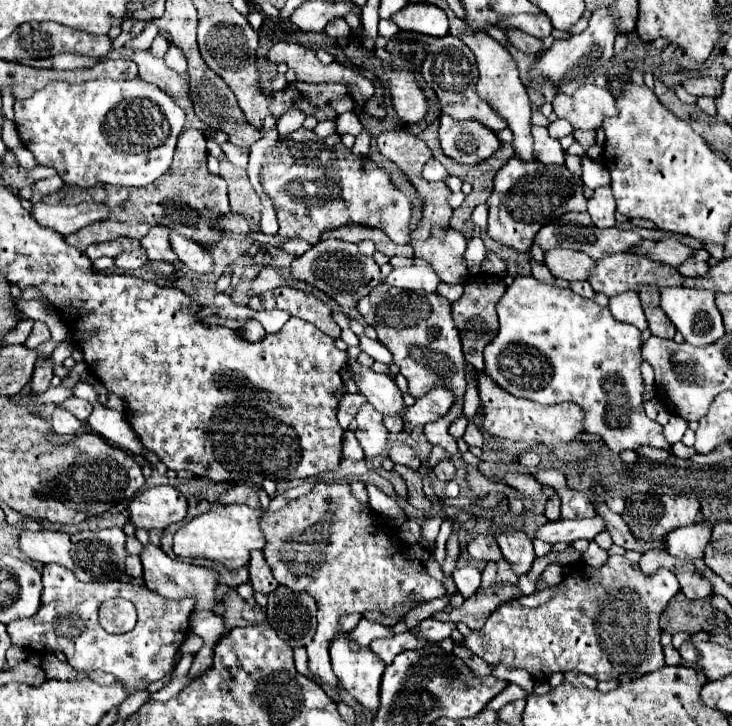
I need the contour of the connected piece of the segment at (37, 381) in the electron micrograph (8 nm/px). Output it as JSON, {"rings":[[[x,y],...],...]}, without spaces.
{"rings":[[[44,361],[42,365],[38,365],[36,369],[34,369],[34,375],[32,375],[32,391],[36,393],[36,395],[42,395],[48,387],[50,387],[50,379],[54,377],[54,373],[52,373],[52,369],[50,369],[50,365]]]}

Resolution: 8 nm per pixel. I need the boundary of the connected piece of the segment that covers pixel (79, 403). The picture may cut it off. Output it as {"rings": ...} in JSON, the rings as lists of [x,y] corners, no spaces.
{"rings":[[[68,397],[66,401],[58,403],[58,407],[72,411],[72,415],[76,415],[82,423],[84,423],[84,421],[90,417],[90,413],[92,413],[92,405],[90,405],[88,401],[84,401],[84,399],[78,399],[78,397]]]}

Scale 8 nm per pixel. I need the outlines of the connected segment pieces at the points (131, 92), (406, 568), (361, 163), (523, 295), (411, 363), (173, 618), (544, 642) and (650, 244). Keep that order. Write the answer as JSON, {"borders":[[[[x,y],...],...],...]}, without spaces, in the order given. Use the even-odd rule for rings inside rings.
{"borders":[[[[140,77],[130,79],[130,81],[114,81],[114,79],[96,79],[96,81],[88,81],[88,83],[80,83],[80,85],[68,85],[64,81],[54,81],[50,85],[46,85],[44,89],[40,89],[40,93],[34,93],[30,99],[24,101],[16,101],[14,103],[14,121],[18,127],[18,135],[24,143],[26,149],[30,149],[36,157],[36,161],[40,165],[48,165],[54,167],[58,171],[58,175],[62,177],[62,181],[66,185],[78,185],[78,187],[92,187],[96,183],[110,183],[110,185],[130,185],[130,187],[142,187],[142,185],[150,185],[154,183],[172,163],[172,155],[176,149],[176,139],[184,127],[184,111],[182,107],[178,107],[174,103],[172,97],[168,97],[162,89],[158,89],[152,83],[142,81]]],[[[316,483],[314,489],[302,497],[296,497],[288,501],[286,507],[278,509],[276,513],[262,517],[262,531],[266,535],[266,545],[262,549],[274,579],[292,589],[292,591],[304,591],[316,599],[318,605],[318,629],[308,649],[308,665],[316,677],[320,677],[326,685],[338,687],[338,679],[330,665],[330,641],[336,639],[336,635],[344,633],[338,625],[342,615],[350,613],[364,613],[370,609],[380,609],[384,615],[390,615],[396,605],[408,605],[412,601],[432,601],[436,597],[442,597],[446,593],[444,585],[436,579],[432,579],[422,565],[414,565],[416,557],[410,555],[410,549],[406,543],[390,539],[388,537],[388,525],[378,521],[376,515],[368,511],[360,511],[362,505],[358,505],[356,497],[350,491],[350,485],[346,483]]],[[[298,129],[290,137],[280,139],[278,145],[280,147],[276,147],[272,155],[268,155],[268,163],[260,179],[262,189],[268,193],[268,197],[272,197],[276,205],[280,223],[280,229],[276,233],[278,237],[298,237],[314,245],[320,241],[320,235],[324,231],[348,223],[358,223],[384,231],[394,243],[410,243],[410,229],[408,229],[408,221],[412,215],[410,199],[392,185],[392,181],[388,179],[390,175],[374,161],[366,157],[354,157],[352,151],[342,145],[338,133],[320,141],[320,137],[316,137],[312,131]]],[[[516,277],[496,305],[500,327],[496,337],[484,349],[486,373],[508,393],[538,403],[570,401],[586,411],[584,429],[604,439],[612,453],[636,451],[638,447],[670,449],[662,435],[662,425],[644,413],[644,379],[640,373],[640,331],[628,323],[618,323],[608,307],[576,295],[572,289],[540,283],[534,277]]],[[[388,283],[376,285],[370,295],[360,299],[356,307],[362,319],[378,333],[378,341],[388,347],[392,361],[400,367],[400,373],[408,381],[408,393],[416,399],[428,393],[432,385],[444,385],[452,389],[454,403],[464,401],[464,355],[460,345],[460,333],[452,319],[452,303],[436,293],[416,293],[390,287]]],[[[56,563],[44,565],[42,579],[42,603],[36,615],[8,623],[8,635],[12,639],[12,645],[18,645],[38,655],[62,651],[76,671],[100,669],[112,673],[124,683],[130,693],[146,689],[152,681],[162,679],[174,669],[178,649],[188,635],[188,619],[194,607],[192,597],[172,601],[160,597],[158,593],[152,593],[144,585],[122,581],[82,583],[74,577],[72,571]],[[110,597],[124,597],[134,603],[138,611],[138,623],[132,631],[112,635],[100,627],[98,609]]],[[[610,555],[607,562],[598,567],[578,567],[564,581],[562,591],[540,607],[522,607],[522,605],[502,605],[496,609],[480,631],[472,631],[464,637],[466,647],[482,657],[490,665],[518,667],[532,675],[534,681],[548,681],[552,673],[580,671],[596,681],[618,679],[620,683],[634,681],[646,673],[652,673],[664,667],[664,653],[660,645],[660,613],[668,601],[680,591],[676,575],[668,569],[658,569],[654,575],[644,575],[636,563],[625,556]]],[[[674,237],[668,239],[660,239],[660,241],[650,241],[650,239],[642,239],[640,245],[636,245],[636,249],[632,249],[638,255],[662,261],[666,265],[678,267],[680,263],[684,263],[694,251],[688,249],[686,245],[678,243]]]]}

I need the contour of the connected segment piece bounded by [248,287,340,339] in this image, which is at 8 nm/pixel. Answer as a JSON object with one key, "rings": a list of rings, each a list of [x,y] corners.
{"rings":[[[278,287],[278,289],[272,289],[272,291],[260,295],[260,297],[254,297],[254,299],[250,299],[248,307],[256,309],[256,311],[282,309],[294,317],[314,323],[320,331],[324,331],[332,339],[340,337],[340,327],[336,325],[332,311],[314,295],[292,289],[292,287]]]}

